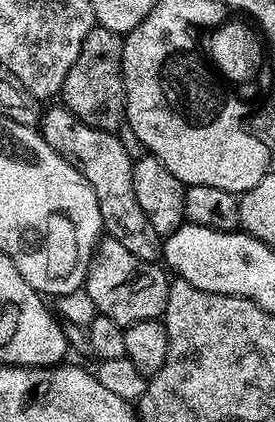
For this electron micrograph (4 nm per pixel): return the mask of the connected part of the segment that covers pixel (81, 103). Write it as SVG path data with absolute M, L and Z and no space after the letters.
M94 25L87 33L87 37L83 37L79 57L75 57L75 65L71 65L63 81L60 102L72 115L79 117L79 121L100 131L115 133L126 122L125 78L121 72L122 61L122 36L111 33L111 29Z

